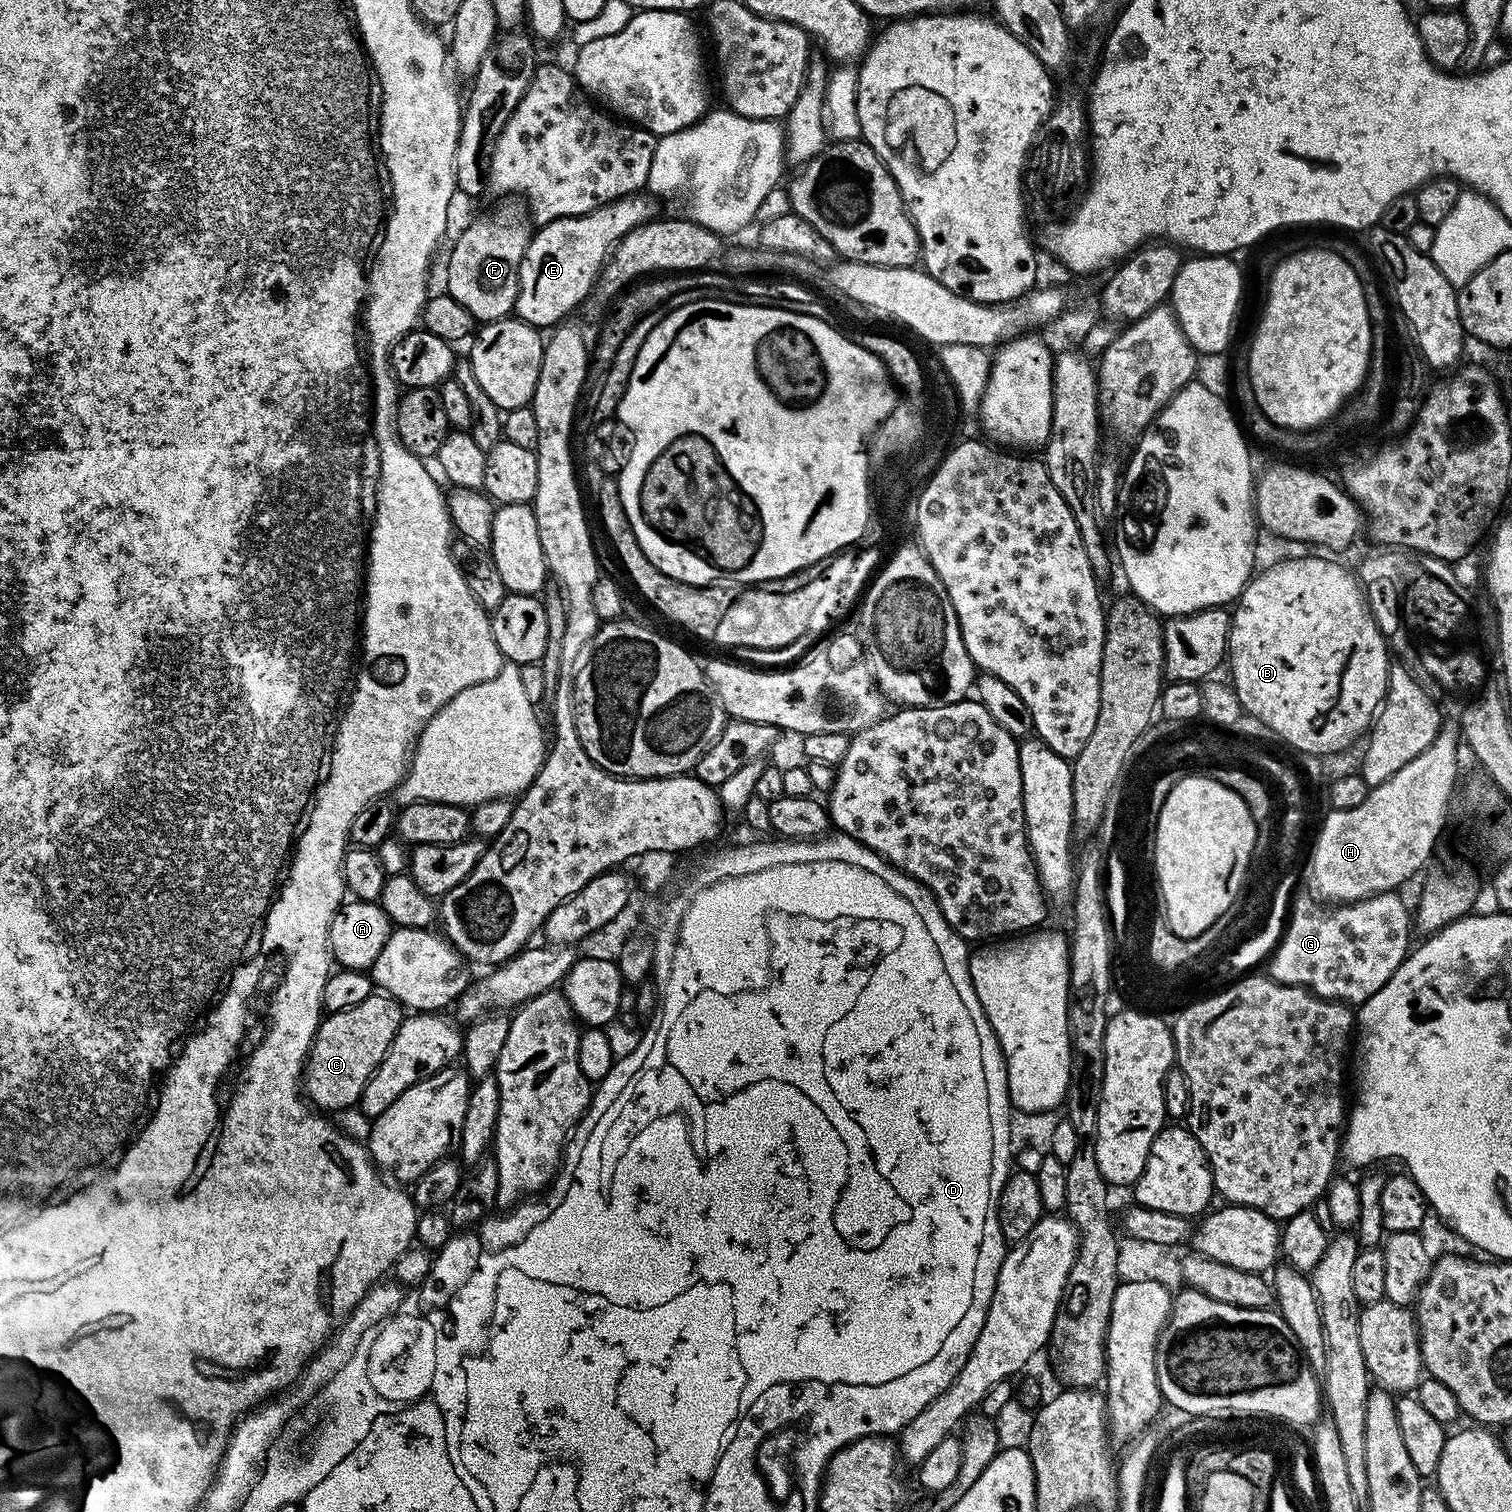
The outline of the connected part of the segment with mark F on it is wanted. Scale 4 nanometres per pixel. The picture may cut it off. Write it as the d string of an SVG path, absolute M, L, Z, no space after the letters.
M512 198L507 202L500 202L493 212L488 212L485 216L477 215L473 219L472 224L466 230L464 234L458 240L451 245L450 250L452 253L448 256L448 287L446 287L446 292L454 299L457 300L464 308L471 314L476 322L487 322L490 320L502 320L505 319L515 309L516 307L516 295L518 294L518 278L520 277L520 263L524 257L524 251L528 245L530 239L530 216L526 211L525 205L521 203L519 199Z

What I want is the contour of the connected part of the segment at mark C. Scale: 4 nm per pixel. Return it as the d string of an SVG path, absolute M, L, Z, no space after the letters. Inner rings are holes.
M373 994L366 1002L350 1006L350 1010L325 1015L312 1038L312 1048L306 1053L302 1088L307 1099L317 1109L329 1113L355 1105L364 1095L364 1087L375 1074L386 1050L390 1050L390 1042L394 1042L394 1034L398 1034L405 1015L400 1003L387 994Z

